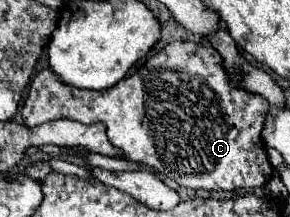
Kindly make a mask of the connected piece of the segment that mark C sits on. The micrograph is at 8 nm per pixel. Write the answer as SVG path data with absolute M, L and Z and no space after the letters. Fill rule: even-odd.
M172 42L166 48L162 48L160 52L156 52L152 58L148 58L148 62L134 72L132 76L126 76L122 82L118 82L116 86L112 86L110 90L78 90L78 88L70 88L70 86L62 86L58 82L58 78L50 72L50 68L44 68L40 74L34 76L34 80L30 82L28 88L28 96L22 108L22 118L26 126L38 126L50 120L58 120L58 118L68 118L68 120L76 120L82 124L94 124L94 122L102 122L106 126L106 134L108 140L112 142L112 146L116 146L118 150L122 150L122 158L128 162L136 162L136 164L146 164L150 168L154 168L158 174L174 180L178 186L182 188L202 188L202 190L240 190L240 188L260 188L262 184L266 184L272 178L272 164L264 152L264 142L262 142L262 126L264 126L264 118L268 112L268 102L266 98L262 98L260 94L252 94L246 90L234 90L230 86L230 82L226 80L226 74L222 70L222 58L220 54L206 42Z

